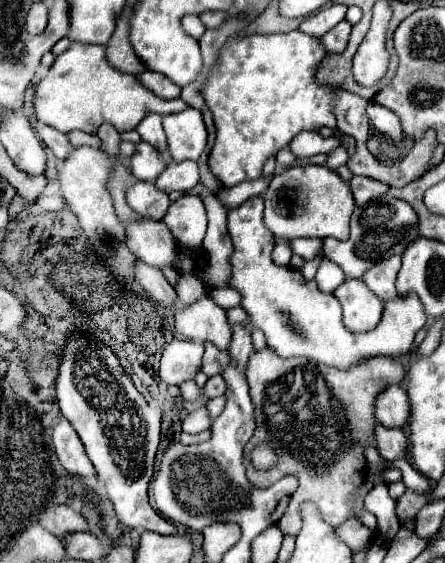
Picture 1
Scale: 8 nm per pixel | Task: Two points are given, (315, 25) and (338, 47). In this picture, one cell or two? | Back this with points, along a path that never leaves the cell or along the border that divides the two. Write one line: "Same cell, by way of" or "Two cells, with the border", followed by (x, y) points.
Two cells, with the border (321, 38), (323, 38), (323, 35), (326, 35), (329, 31), (332, 31), (333, 27), (336, 27), (339, 23), (341, 23), (341, 21), (345, 20)

